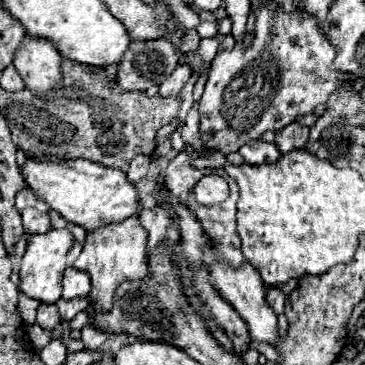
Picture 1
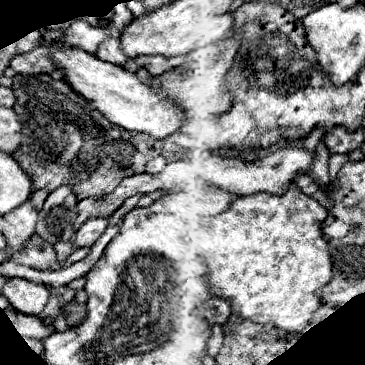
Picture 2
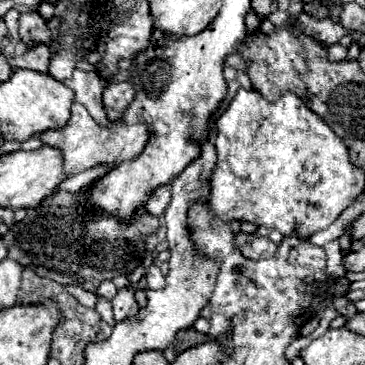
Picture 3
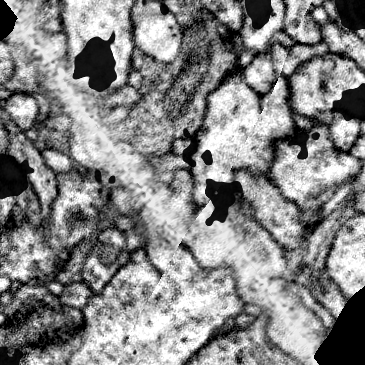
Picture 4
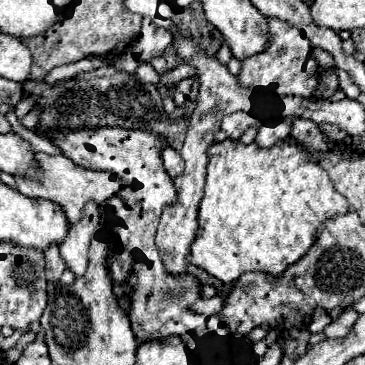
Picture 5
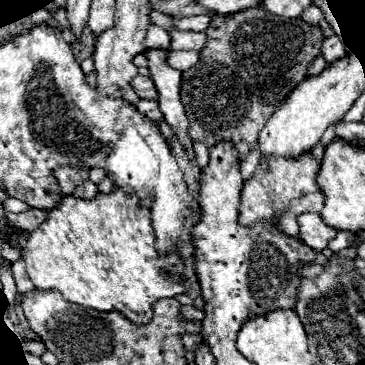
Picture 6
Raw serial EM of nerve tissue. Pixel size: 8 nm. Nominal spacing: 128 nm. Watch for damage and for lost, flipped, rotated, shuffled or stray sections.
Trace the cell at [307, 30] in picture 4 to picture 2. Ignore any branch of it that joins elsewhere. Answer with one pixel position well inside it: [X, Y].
[156, 64]

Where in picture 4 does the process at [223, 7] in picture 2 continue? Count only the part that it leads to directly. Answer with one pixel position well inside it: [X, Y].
[364, 148]

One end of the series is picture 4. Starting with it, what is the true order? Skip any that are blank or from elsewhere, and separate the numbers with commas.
4, 1, 2, 6, 3, 5

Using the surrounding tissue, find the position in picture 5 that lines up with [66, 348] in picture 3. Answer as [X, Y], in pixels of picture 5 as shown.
[95, 1]

